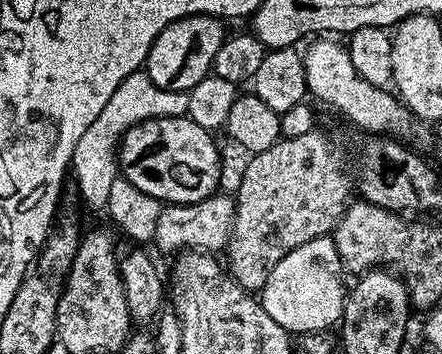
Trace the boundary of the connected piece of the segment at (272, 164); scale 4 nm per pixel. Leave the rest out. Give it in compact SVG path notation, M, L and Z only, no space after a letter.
M319 128L310 130L309 132L305 132L305 136L293 136L292 138L280 137L279 141L273 144L273 148L265 148L265 152L257 152L246 159L248 162L247 167L243 170L243 179L239 182L239 194L236 193L234 195L237 225L232 230L231 237L225 247L225 255L227 254L225 266L231 277L248 292L262 291L263 286L269 280L269 272L273 272L273 268L277 268L277 264L281 264L281 260L285 260L285 256L289 256L289 252L293 252L293 248L301 248L301 244L305 244L309 240L330 235L352 201L353 195L351 195L351 190L353 194L353 178L352 175L351 178L347 175L347 170L343 167L343 154L331 143L330 136L322 134L321 130Z

